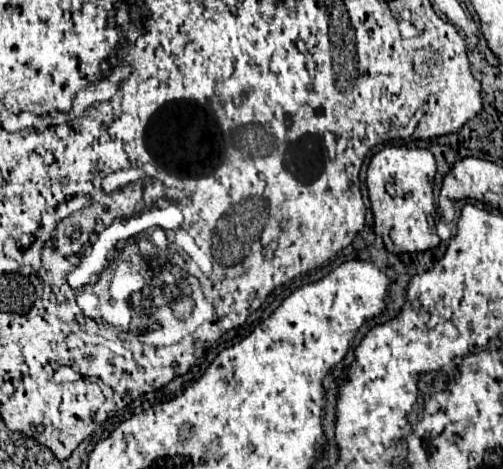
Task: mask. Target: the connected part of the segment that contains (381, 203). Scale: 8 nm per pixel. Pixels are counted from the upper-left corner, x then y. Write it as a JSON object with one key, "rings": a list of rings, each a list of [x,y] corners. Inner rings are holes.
{"rings":[[[386,146],[372,156],[366,174],[366,186],[374,214],[374,232],[384,240],[388,252],[392,254],[424,252],[440,244],[434,224],[430,222],[436,214],[436,206],[432,200],[434,174],[436,174],[436,160],[432,152],[424,148]],[[386,182],[396,186],[396,198],[388,196],[384,188]]]}

